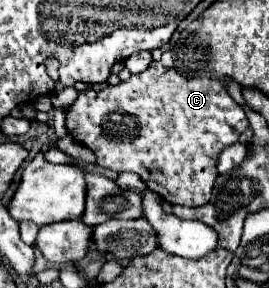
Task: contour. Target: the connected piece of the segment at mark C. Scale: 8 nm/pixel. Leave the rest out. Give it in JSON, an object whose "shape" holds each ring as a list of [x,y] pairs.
{"shape":[[[151,62],[145,72],[133,74],[127,82],[107,86],[103,90],[85,90],[79,94],[71,112],[67,112],[69,134],[91,148],[97,164],[113,172],[139,174],[149,190],[159,194],[169,204],[203,206],[209,202],[213,182],[217,178],[217,158],[223,148],[239,142],[241,132],[249,128],[247,114],[213,78],[185,78],[175,68],[163,68],[161,62]]]}

